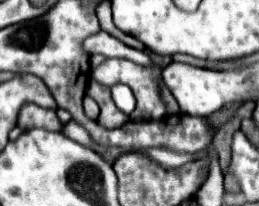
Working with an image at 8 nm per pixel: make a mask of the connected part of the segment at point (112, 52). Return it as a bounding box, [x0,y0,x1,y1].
[84,30,160,72]

